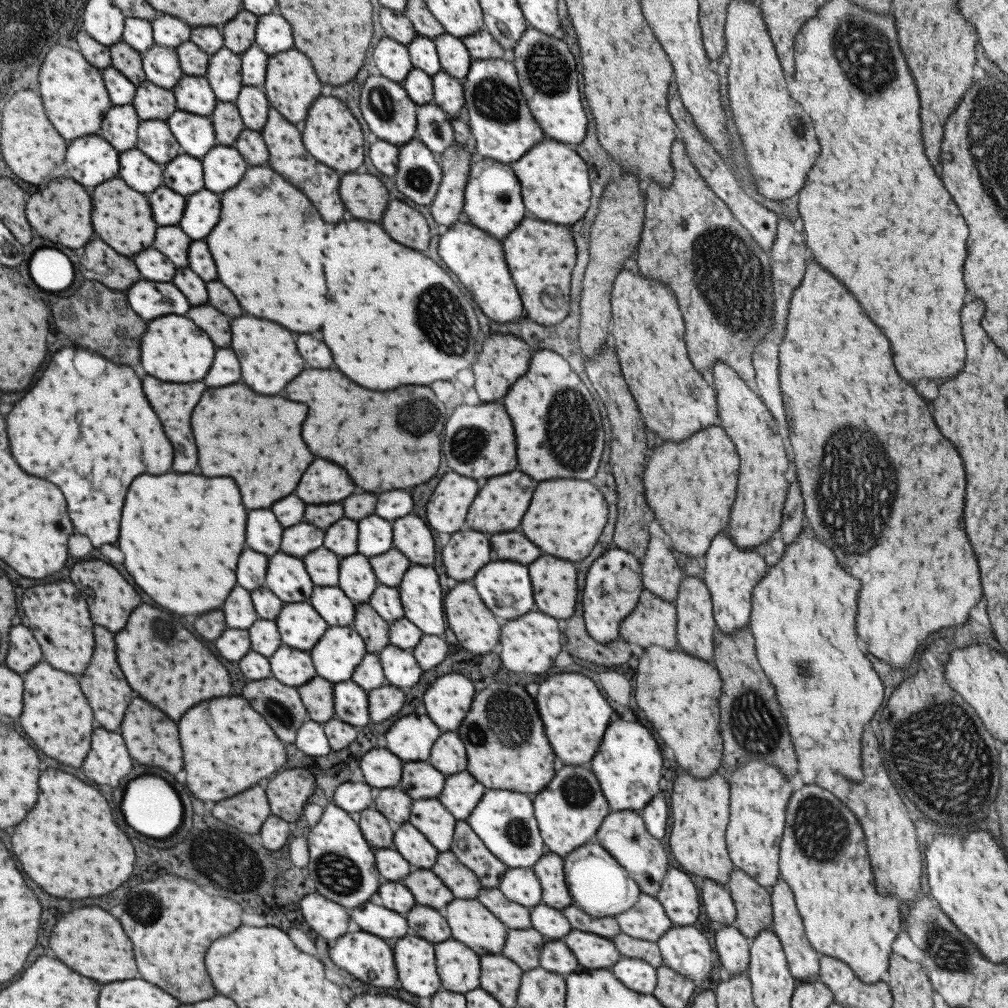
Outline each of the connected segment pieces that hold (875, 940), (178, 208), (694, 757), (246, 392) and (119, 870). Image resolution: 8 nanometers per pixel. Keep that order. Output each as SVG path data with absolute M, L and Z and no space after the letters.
M804 784L791 793L785 808L785 824L778 850L778 876L793 892L805 937L817 953L841 959L863 983L875 983L887 972L891 943L899 932L902 916L895 896L877 894L865 854L863 832L855 815L831 793L813 784Z
M162 185L155 191L146 194L146 198L155 225L159 224L159 227L163 227L179 223L181 212L185 208L186 197Z
M647 646L638 658L635 704L645 712L657 736L673 750L675 762L693 777L707 778L723 762L719 736L719 686L721 679L712 663L678 649Z
M245 384L207 388L191 412L199 474L233 478L247 510L269 508L275 500L293 492L297 480L313 460L299 438L303 420L305 404L279 396L259 396Z
M43 770L39 774L39 790L37 790L37 802L27 812L27 816L13 826L13 832L9 836L11 852L17 858L21 870L47 894L57 898L87 898L87 896L101 896L111 890L115 890L133 868L133 846L125 838L111 818L107 802L97 790L83 784L70 774L60 770Z

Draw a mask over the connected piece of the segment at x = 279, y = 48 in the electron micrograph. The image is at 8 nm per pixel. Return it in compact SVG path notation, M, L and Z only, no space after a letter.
M275 14L261 15L257 17L255 25L254 43L261 48L266 55L283 52L291 48L291 30L289 24Z

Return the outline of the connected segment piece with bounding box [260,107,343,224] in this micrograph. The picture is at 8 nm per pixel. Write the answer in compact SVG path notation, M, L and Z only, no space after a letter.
M269 107L267 120L263 127L261 127L260 135L268 150L269 166L281 178L285 178L289 184L293 184L295 188L307 192L305 196L311 200L311 204L315 206L315 210L321 214L323 222L335 224L337 220L341 220L341 216L343 216L343 204L341 204L341 200L337 196L339 176L331 168L319 164L317 160L313 160L309 156L309 152L305 150L301 142L301 133L296 128L293 128L293 124L289 124L287 119L283 118L279 112Z

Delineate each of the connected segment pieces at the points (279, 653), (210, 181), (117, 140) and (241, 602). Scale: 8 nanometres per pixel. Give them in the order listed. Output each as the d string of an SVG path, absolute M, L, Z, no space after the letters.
M282 645L267 658L271 677L285 686L301 686L316 675L307 651L299 651Z
M215 145L205 153L200 162L204 188L215 194L235 186L245 172L245 162L232 146Z
M131 104L112 105L103 117L97 136L106 140L118 153L136 145L138 116Z
M235 586L229 596L225 598L221 612L224 616L226 628L248 629L257 619L249 592Z

